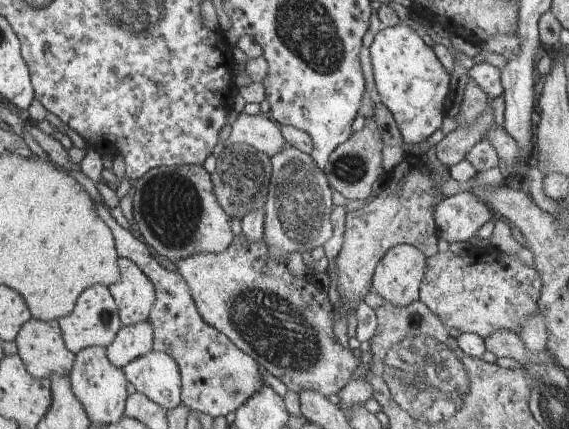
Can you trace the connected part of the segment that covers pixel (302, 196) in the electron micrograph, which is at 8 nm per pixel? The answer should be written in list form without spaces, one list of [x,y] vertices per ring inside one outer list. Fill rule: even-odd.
[[[287,142],[281,149],[270,157],[271,175],[268,183],[266,200],[263,203],[262,240],[267,248],[268,255],[281,263],[287,263],[291,253],[308,255],[318,245],[322,245],[332,234],[330,213],[334,205],[330,203],[331,189],[322,170],[315,166],[310,154],[299,151]]]

